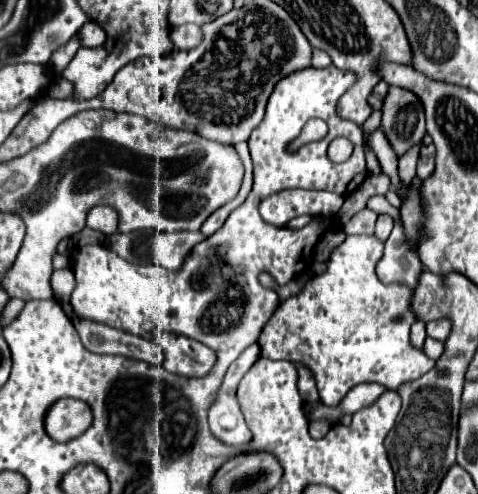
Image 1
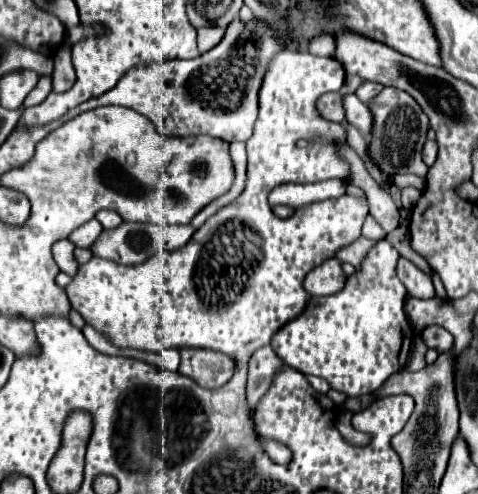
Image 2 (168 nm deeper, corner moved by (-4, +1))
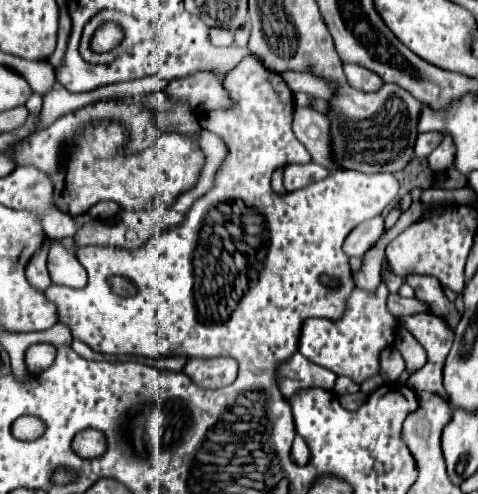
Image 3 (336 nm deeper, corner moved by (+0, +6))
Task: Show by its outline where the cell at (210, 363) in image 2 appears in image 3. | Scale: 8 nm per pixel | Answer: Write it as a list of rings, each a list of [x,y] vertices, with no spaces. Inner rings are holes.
[[[194,357],[186,361],[182,371],[188,373],[188,377],[196,381],[196,385],[204,389],[218,389],[230,385],[236,379],[238,365],[232,357],[212,357],[212,359]]]

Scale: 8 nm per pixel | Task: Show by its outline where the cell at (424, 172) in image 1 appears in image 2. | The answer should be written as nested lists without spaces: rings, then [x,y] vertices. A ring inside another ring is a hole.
[[[428,140],[428,142],[424,144],[424,150],[422,150],[424,164],[426,164],[426,166],[432,166],[434,160],[436,160],[436,154],[438,154],[438,144],[436,144],[436,140]]]

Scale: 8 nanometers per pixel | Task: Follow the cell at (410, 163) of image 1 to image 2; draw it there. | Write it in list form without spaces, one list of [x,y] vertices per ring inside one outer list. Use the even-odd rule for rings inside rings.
[[[404,188],[402,190],[402,206],[404,208],[412,208],[416,202],[418,202],[418,198],[420,198],[420,190],[416,190],[416,188]]]

